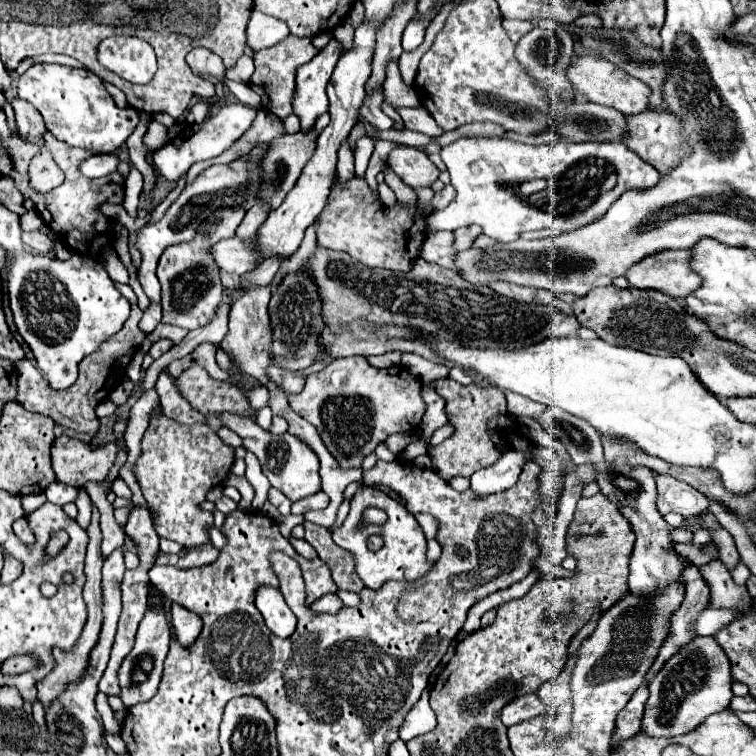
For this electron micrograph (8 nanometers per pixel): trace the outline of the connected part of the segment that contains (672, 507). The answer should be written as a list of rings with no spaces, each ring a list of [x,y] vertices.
[[[658,475],[656,477],[657,508],[662,515],[668,511],[676,511],[683,517],[692,517],[708,509],[708,497],[698,493],[694,487],[687,483],[668,477]]]

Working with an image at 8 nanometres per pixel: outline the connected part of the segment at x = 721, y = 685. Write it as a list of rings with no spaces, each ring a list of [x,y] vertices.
[[[712,637],[692,639],[676,655],[672,655],[666,661],[666,665],[650,681],[650,685],[648,685],[650,697],[646,701],[642,731],[646,731],[648,735],[654,735],[654,737],[678,737],[678,735],[686,735],[686,733],[694,731],[708,715],[724,711],[730,707],[730,701],[734,697],[732,683],[734,683],[734,677],[730,673],[730,661],[726,659],[722,647],[716,645]]]

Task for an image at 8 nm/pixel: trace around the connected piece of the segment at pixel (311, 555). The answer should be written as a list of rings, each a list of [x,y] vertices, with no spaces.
[[[290,537],[290,543],[292,543],[292,547],[304,557],[304,559],[316,559],[318,555],[316,555],[316,551],[314,551],[314,547],[310,545],[310,543],[306,543],[304,539],[302,541],[298,541],[298,539],[294,539],[294,537]]]

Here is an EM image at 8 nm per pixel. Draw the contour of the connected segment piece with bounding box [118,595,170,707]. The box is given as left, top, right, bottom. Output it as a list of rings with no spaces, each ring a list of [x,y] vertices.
[[[150,595],[150,607],[140,621],[140,627],[136,631],[136,643],[134,649],[124,657],[120,669],[118,669],[118,679],[120,679],[120,699],[126,707],[132,707],[140,701],[148,701],[156,695],[160,677],[162,677],[162,663],[166,659],[168,647],[170,647],[170,625],[166,617],[166,609],[162,601],[156,595]]]

